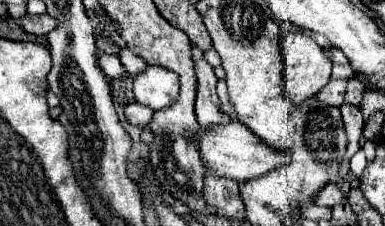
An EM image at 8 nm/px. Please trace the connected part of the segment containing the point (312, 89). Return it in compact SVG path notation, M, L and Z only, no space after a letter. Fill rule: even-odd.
M296 32L296 34L288 34L282 40L282 62L284 62L284 94L296 106L316 96L330 80L332 62L324 56L322 48L308 34Z

